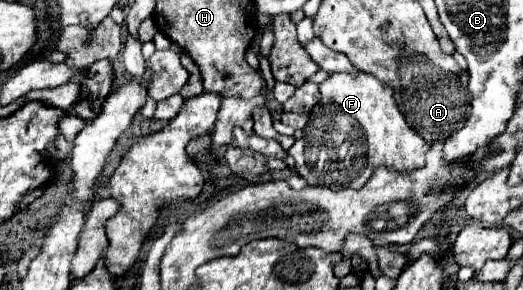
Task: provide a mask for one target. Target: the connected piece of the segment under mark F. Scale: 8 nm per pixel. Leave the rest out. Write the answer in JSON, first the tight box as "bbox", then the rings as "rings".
{"bbox":[289,73,433,191],"rings":[[[331,73],[325,83],[319,85],[321,103],[311,111],[309,123],[303,129],[303,139],[295,141],[289,149],[289,155],[295,159],[297,173],[313,187],[329,187],[333,191],[341,189],[361,189],[367,179],[373,175],[377,167],[391,167],[399,173],[409,173],[421,169],[425,165],[425,153],[431,149],[433,141],[425,141],[417,135],[407,121],[403,119],[397,103],[393,99],[393,91],[379,83],[369,73]]]}

